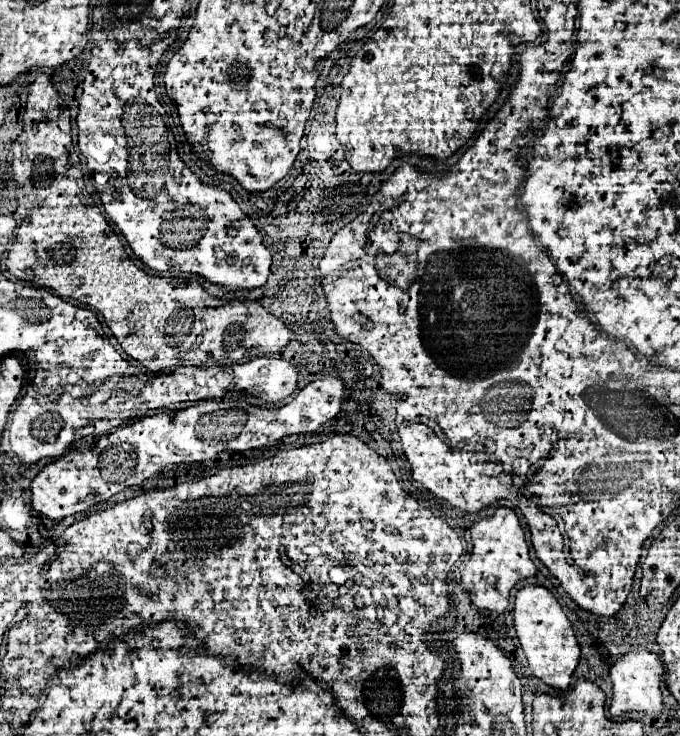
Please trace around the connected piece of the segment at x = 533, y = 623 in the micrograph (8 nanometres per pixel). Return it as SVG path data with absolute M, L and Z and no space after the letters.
M528 585L516 593L514 601L514 629L520 647L530 663L532 673L554 689L568 689L572 673L580 659L580 645L574 637L572 625L552 593L538 585Z

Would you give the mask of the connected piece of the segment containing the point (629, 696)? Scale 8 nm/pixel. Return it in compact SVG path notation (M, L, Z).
M634 647L632 653L620 657L612 669L610 677L614 683L614 697L610 705L610 717L622 719L628 713L644 713L650 717L658 717L664 709L662 703L662 683L664 683L664 667L656 653L648 653L644 647Z

